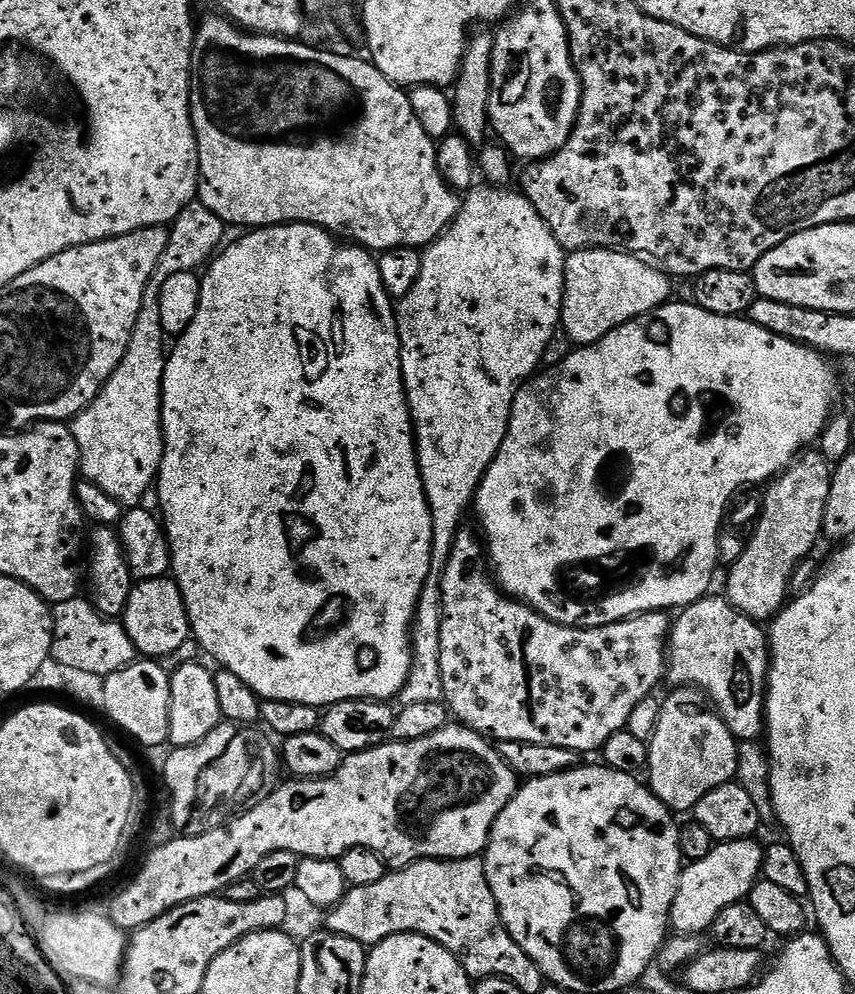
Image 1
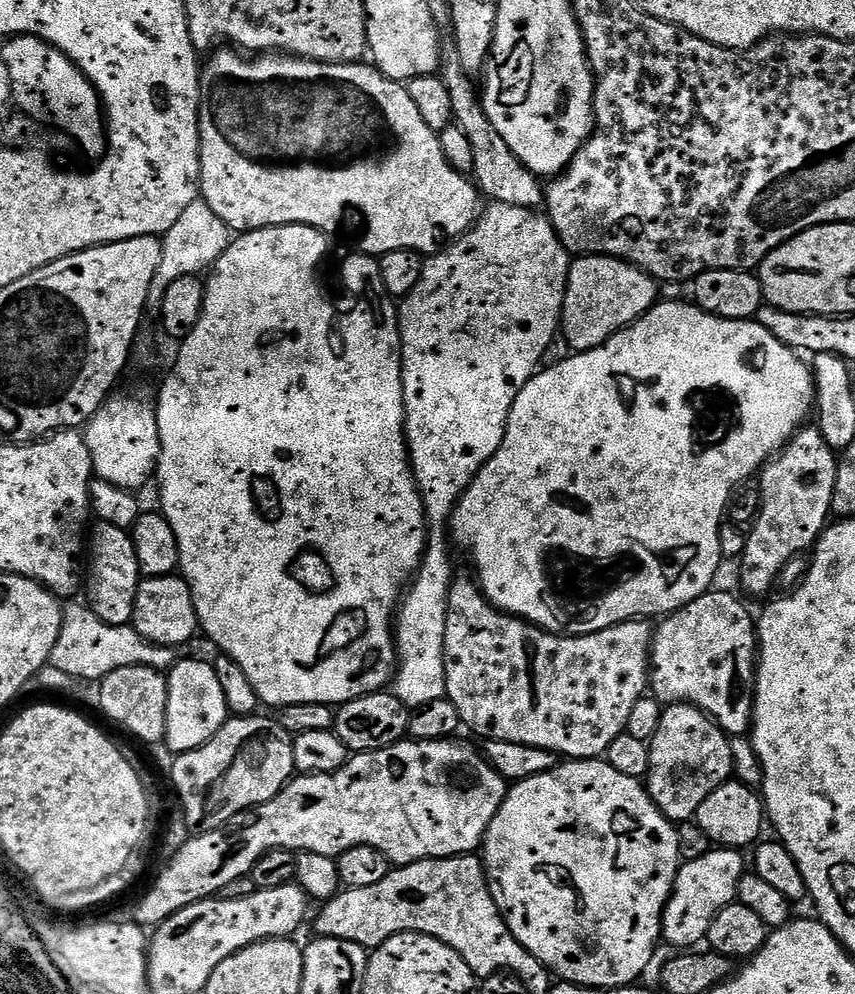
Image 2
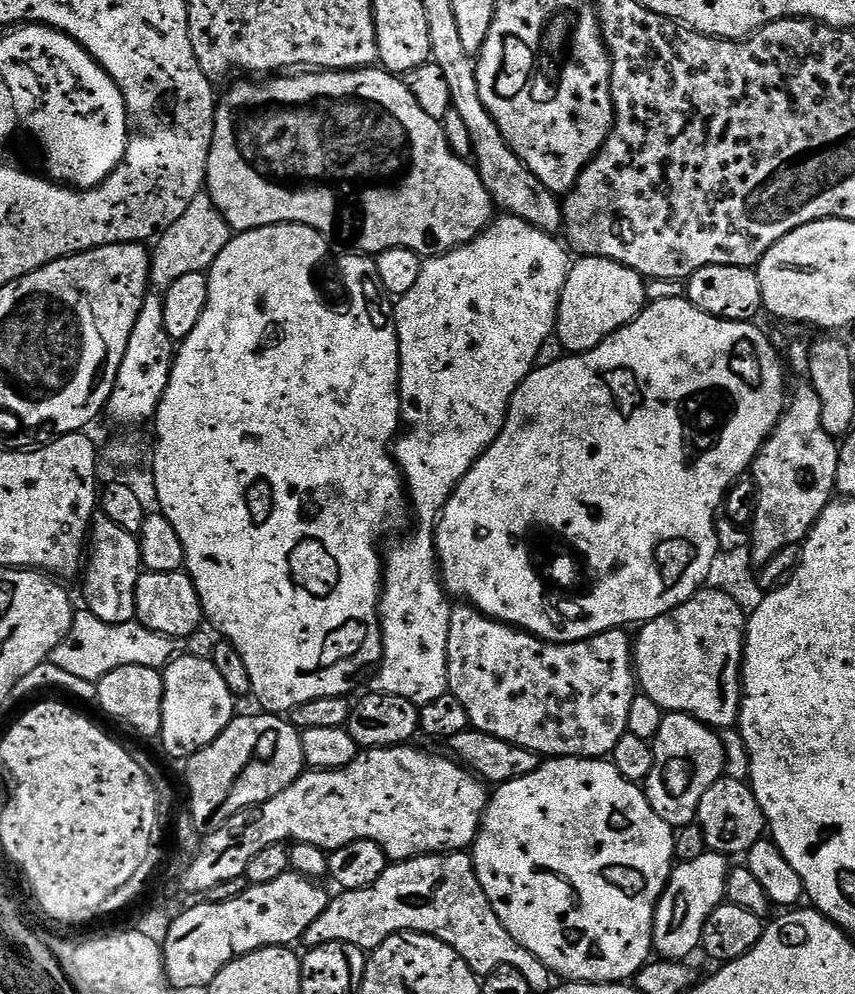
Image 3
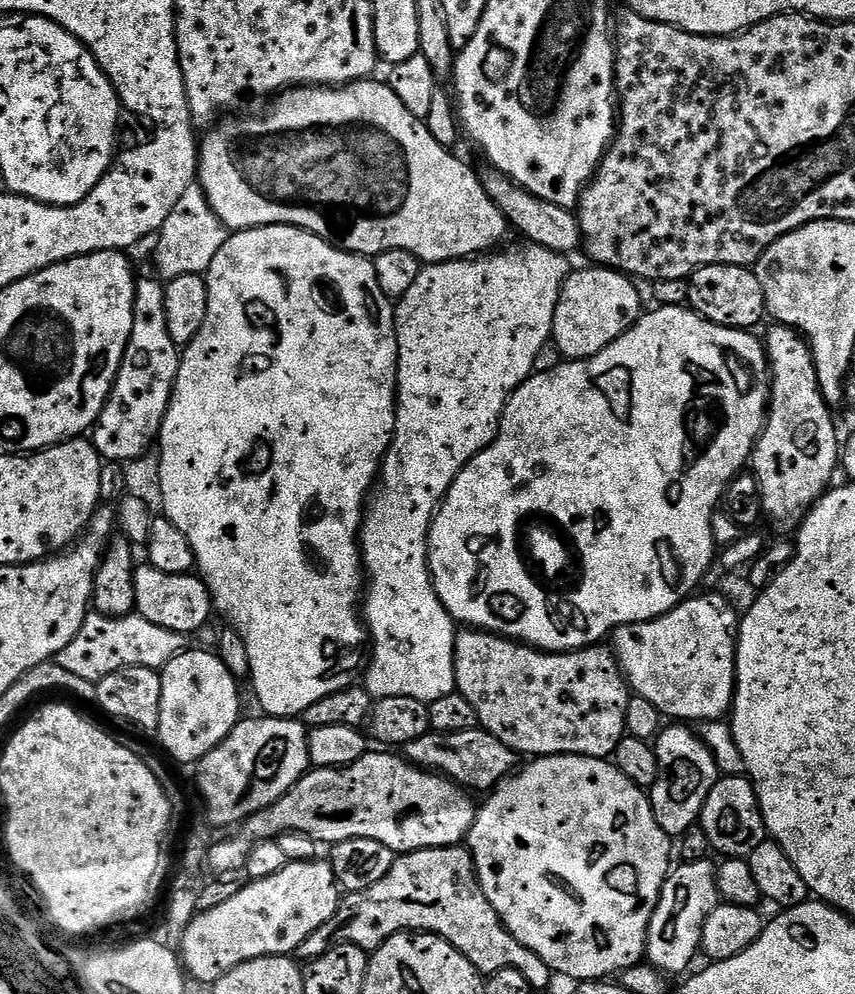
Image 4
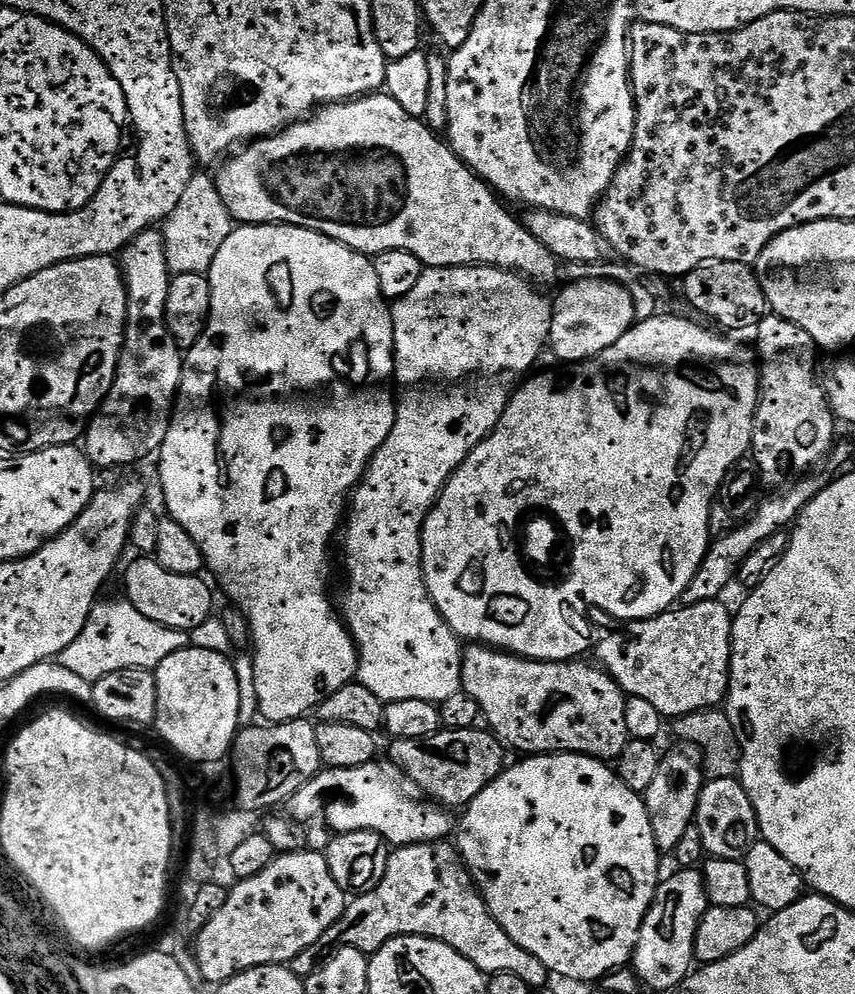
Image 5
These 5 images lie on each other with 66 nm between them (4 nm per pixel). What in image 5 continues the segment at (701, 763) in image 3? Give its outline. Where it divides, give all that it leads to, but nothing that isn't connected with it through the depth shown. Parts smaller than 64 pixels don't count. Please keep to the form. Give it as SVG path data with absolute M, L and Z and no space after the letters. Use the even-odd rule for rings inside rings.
M665 751L658 766L658 775L655 776L654 782L650 782L650 790L643 793L644 805L648 807L650 814L650 826L654 830L654 838L661 853L675 853L678 841L682 839L682 833L693 827L696 803L706 783L701 765L697 761L696 764L684 752Z

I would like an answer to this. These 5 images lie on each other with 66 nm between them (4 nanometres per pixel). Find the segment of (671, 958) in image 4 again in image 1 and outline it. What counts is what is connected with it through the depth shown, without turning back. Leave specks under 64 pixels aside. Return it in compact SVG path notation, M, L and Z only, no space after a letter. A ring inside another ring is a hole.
M759 839L725 840L717 843L706 858L693 860L680 873L678 894L672 907L671 927L681 936L707 933L714 918L726 906L747 901L750 890L761 879L764 866L764 848Z

